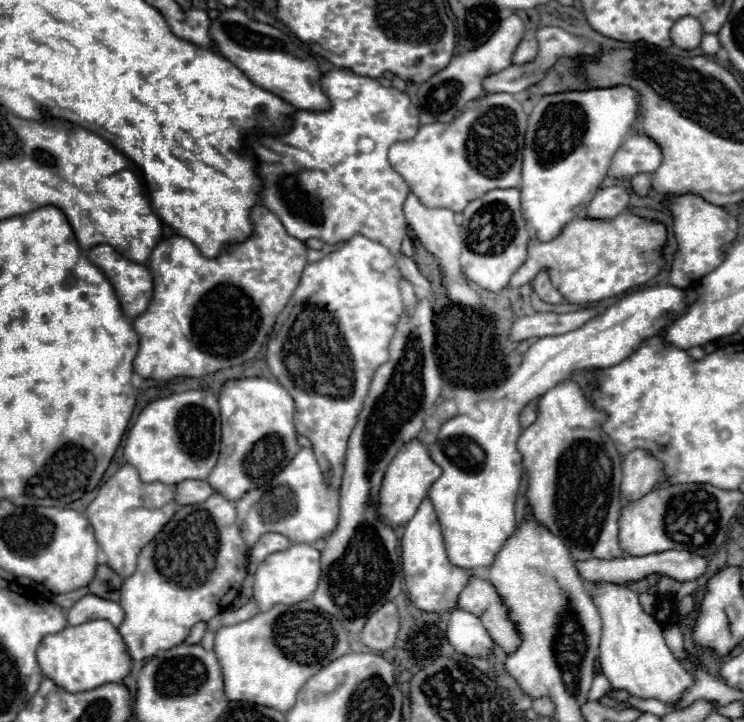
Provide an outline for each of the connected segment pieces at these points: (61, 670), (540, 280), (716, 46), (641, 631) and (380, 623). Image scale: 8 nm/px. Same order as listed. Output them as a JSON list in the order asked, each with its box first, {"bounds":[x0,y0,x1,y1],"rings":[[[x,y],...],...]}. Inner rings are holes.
[{"bounds":[36,620,132,692],"rings":[[[104,620],[66,626],[62,632],[46,636],[38,646],[36,658],[44,676],[68,692],[86,692],[108,682],[122,682],[132,666],[118,630]]]},{"bounds":[532,272,566,304],"rings":[[[540,272],[540,274],[536,276],[536,280],[532,282],[532,288],[534,288],[534,292],[540,296],[540,300],[544,300],[544,302],[548,302],[548,304],[562,304],[562,302],[566,302],[564,296],[550,284],[546,272]]]},{"bounds":[700,34,720,56],"rings":[[[704,34],[702,36],[702,42],[700,42],[700,48],[704,54],[708,56],[714,56],[718,50],[720,50],[720,40],[716,34]]]},{"bounds":[594,584,694,706],"rings":[[[598,584],[594,596],[602,618],[600,638],[600,666],[612,688],[626,690],[630,696],[654,698],[668,706],[676,706],[684,692],[694,686],[694,676],[674,658],[662,638],[662,626],[654,616],[646,614],[638,602],[638,594],[626,586]]]},{"bounds":[360,602,398,652],"rings":[[[386,602],[380,610],[376,610],[368,618],[360,638],[368,648],[384,652],[394,646],[396,634],[398,634],[398,608],[394,602]]]}]

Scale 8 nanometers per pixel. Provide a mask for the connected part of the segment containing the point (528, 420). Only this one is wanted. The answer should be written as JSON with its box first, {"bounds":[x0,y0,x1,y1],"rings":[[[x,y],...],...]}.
{"bounds":[520,400,538,428],"rings":[[[532,400],[532,402],[524,408],[524,412],[522,412],[522,416],[520,416],[522,426],[524,426],[524,428],[532,426],[532,424],[536,422],[536,418],[538,418],[538,400]]]}

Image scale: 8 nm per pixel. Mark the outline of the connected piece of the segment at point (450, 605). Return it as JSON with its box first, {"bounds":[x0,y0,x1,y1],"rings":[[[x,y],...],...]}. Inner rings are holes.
{"bounds":[402,498,470,612],"rings":[[[428,498],[420,504],[418,512],[404,528],[402,570],[404,570],[404,580],[406,580],[410,600],[416,608],[424,612],[450,612],[458,608],[458,596],[460,590],[464,590],[464,586],[470,580],[470,570],[458,568],[448,560],[442,532],[440,532],[440,522]]]}

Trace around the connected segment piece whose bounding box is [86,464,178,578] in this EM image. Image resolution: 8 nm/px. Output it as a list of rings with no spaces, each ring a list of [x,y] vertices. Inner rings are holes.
[[[124,464],[98,490],[98,496],[86,508],[86,516],[94,526],[96,540],[102,552],[106,554],[106,564],[122,578],[128,578],[136,570],[136,560],[140,550],[166,526],[166,522],[172,518],[176,508],[178,506],[174,502],[172,486],[154,482],[154,484],[148,484],[148,494],[146,494],[146,484],[138,478],[136,468],[130,464]],[[146,508],[150,510],[160,508],[160,512],[146,512]]]

